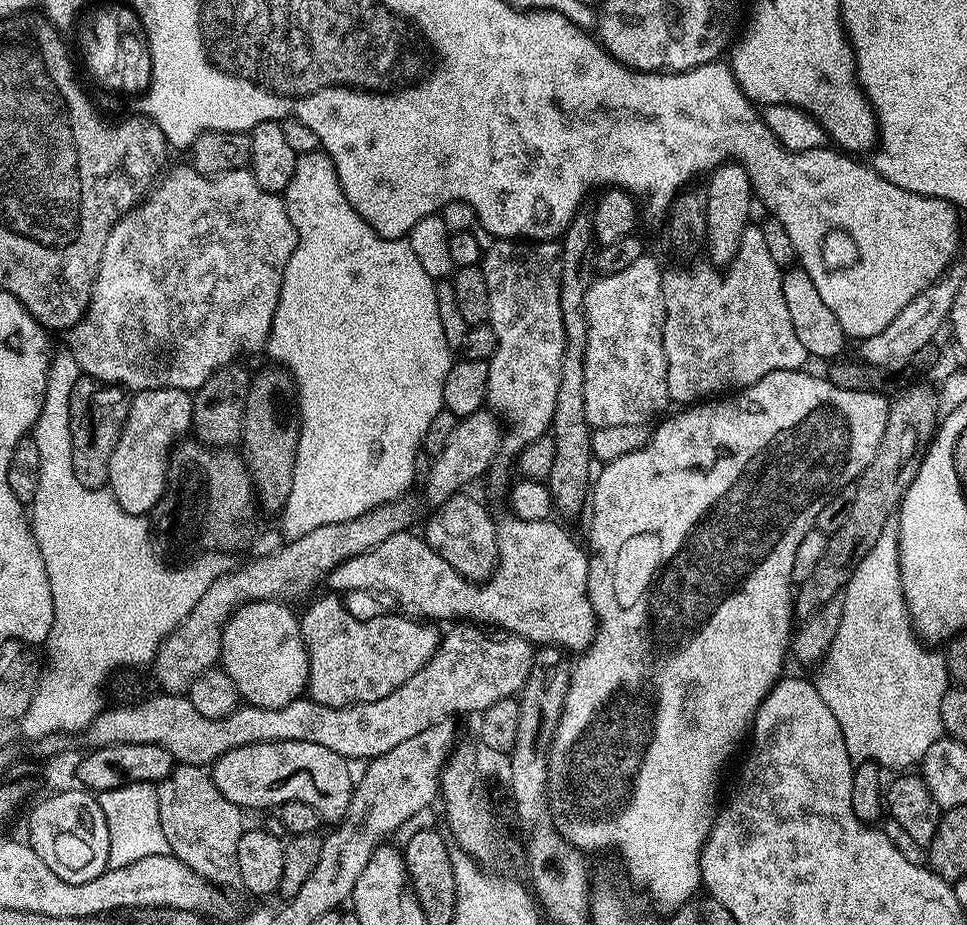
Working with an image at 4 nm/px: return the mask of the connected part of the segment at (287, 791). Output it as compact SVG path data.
M258 742L250 746L238 746L226 754L222 754L210 766L210 775L214 786L222 792L223 797L243 810L249 808L279 809L281 804L297 800L306 802L306 806L314 806L321 821L339 822L344 819L350 806L350 798L354 787L354 776L348 773L349 761L334 754L326 746L318 746L318 742Z

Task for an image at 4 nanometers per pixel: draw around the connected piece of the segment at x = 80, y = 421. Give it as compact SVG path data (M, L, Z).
M81 375L80 380L74 382L74 390L70 394L70 450L72 451L74 478L78 478L82 486L100 490L107 485L110 458L114 458L114 446L118 446L118 438L126 426L129 403L129 393L121 385L108 384L105 380L96 380L93 376L86 375Z

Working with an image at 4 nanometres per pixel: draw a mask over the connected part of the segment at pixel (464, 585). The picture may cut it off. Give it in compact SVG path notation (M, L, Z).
M549 518L542 522L507 519L497 523L496 541L500 558L495 572L483 582L465 580L464 575L454 570L454 566L450 566L450 562L439 556L424 539L419 535L412 536L413 533L407 531L386 538L382 546L374 546L374 550L366 554L358 554L342 562L327 577L326 584L336 594L344 594L347 588L352 592L389 592L406 607L413 608L416 611L413 613L423 614L436 622L452 619L456 622L479 622L496 630L513 632L515 636L521 636L536 646L555 646L569 653L583 653L584 649L592 645L597 626L596 611L588 597L589 553L583 547L580 549L575 538L562 525L555 524L555 519Z

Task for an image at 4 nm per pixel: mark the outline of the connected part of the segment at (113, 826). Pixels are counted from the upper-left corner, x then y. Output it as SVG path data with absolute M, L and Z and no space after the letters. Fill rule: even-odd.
M127 784L118 790L99 793L102 814L106 814L106 826L110 830L110 854L108 867L130 866L142 858L169 855L165 832L158 814L157 789L150 784Z

